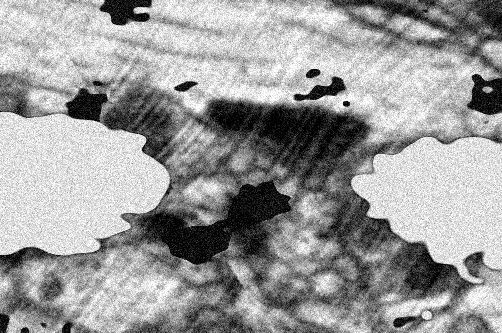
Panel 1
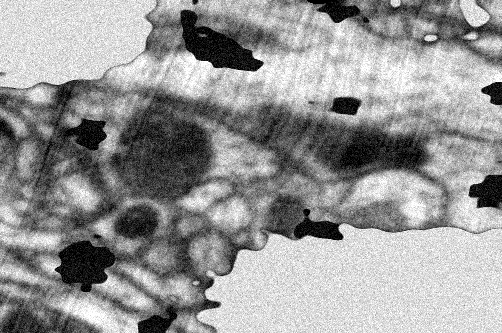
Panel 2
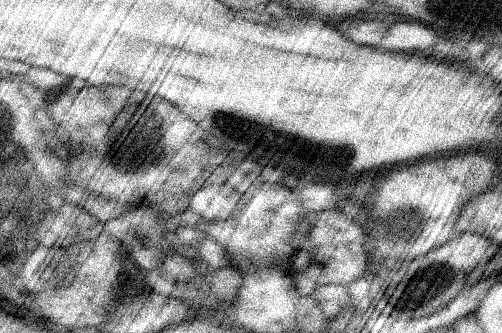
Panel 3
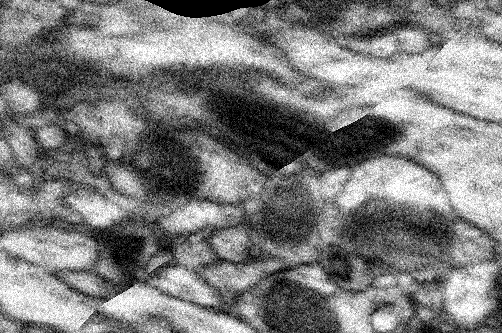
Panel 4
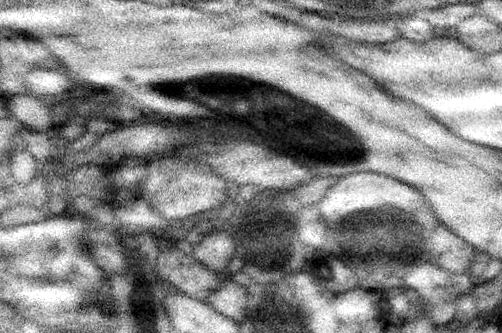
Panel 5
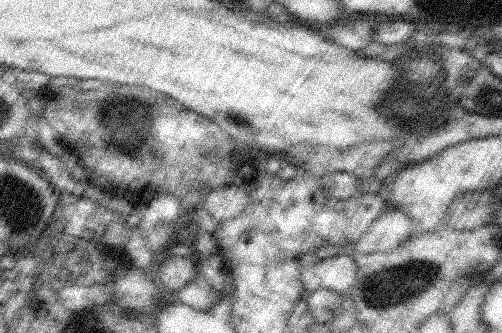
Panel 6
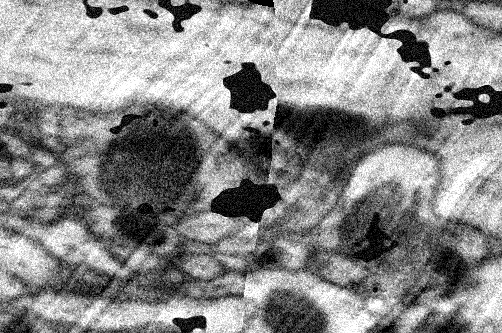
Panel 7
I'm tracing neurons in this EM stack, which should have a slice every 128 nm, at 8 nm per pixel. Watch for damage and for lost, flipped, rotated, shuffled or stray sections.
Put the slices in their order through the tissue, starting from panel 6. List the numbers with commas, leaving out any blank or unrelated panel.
6, 3, 1, 7, 2, 4, 5

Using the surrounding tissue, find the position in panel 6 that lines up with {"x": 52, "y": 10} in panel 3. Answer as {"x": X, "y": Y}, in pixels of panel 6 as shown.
{"x": 54, "y": 27}

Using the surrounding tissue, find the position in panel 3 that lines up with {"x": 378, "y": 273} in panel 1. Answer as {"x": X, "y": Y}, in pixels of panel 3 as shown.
{"x": 386, "y": 286}

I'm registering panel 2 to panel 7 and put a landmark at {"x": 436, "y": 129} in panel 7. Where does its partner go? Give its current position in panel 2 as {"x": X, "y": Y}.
{"x": 444, "y": 154}

